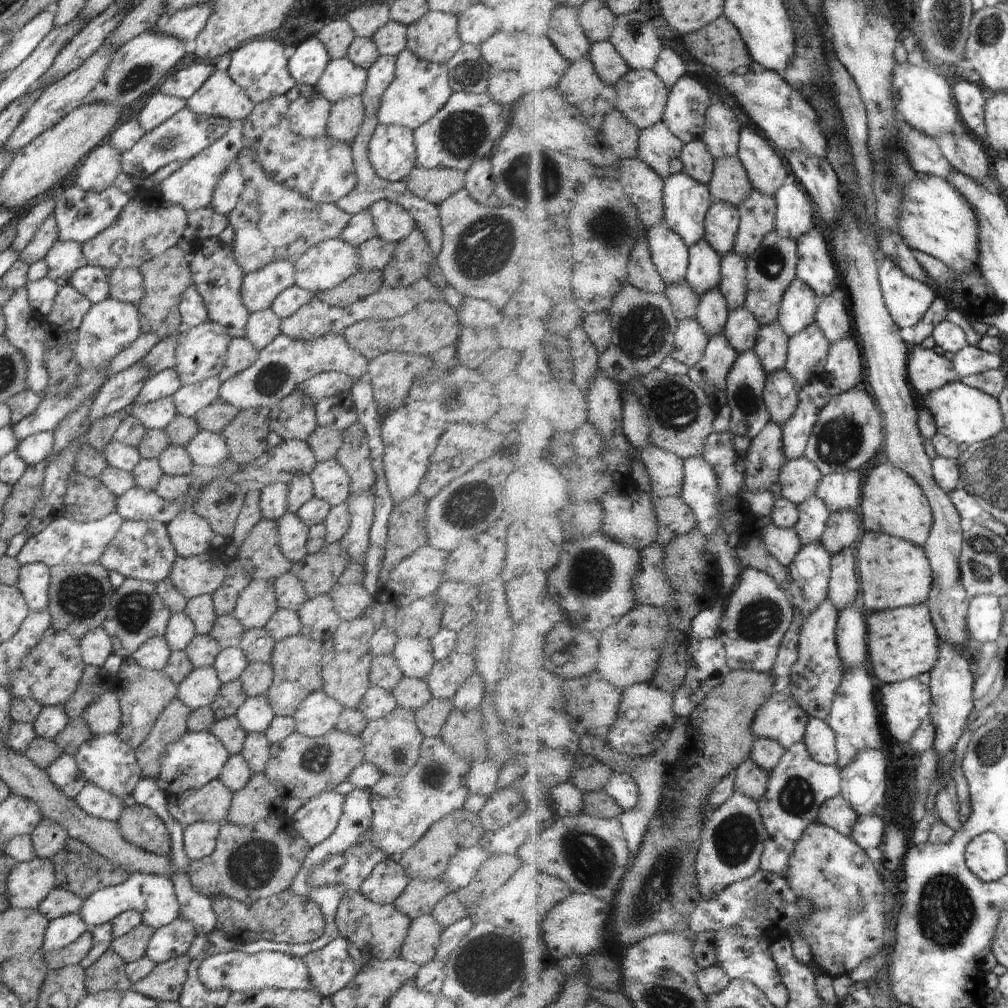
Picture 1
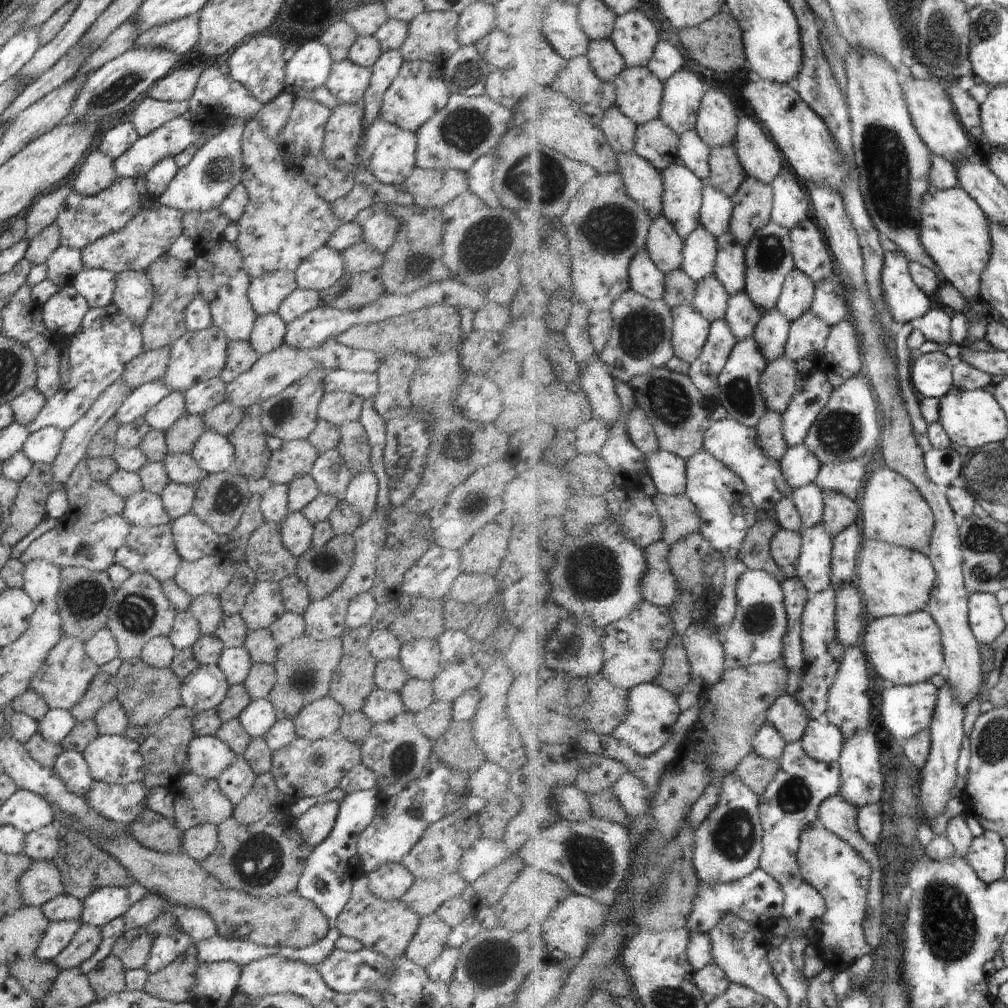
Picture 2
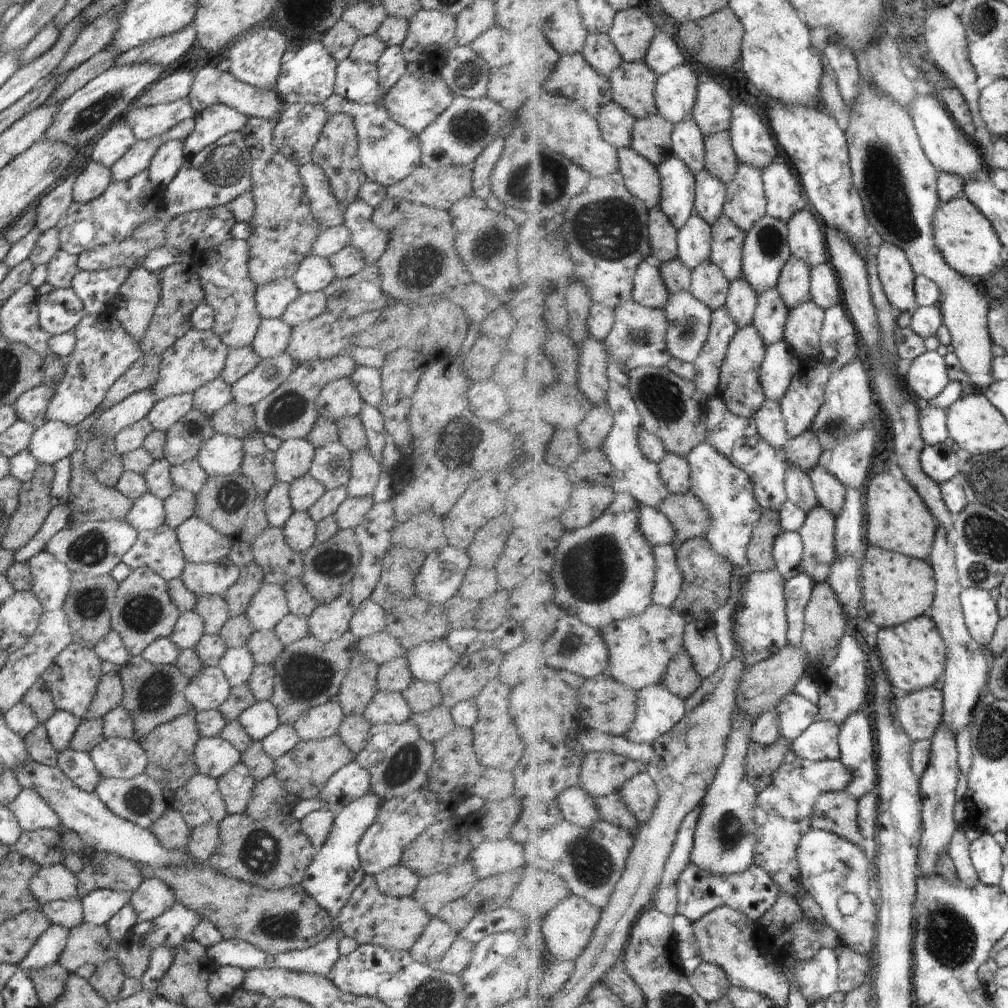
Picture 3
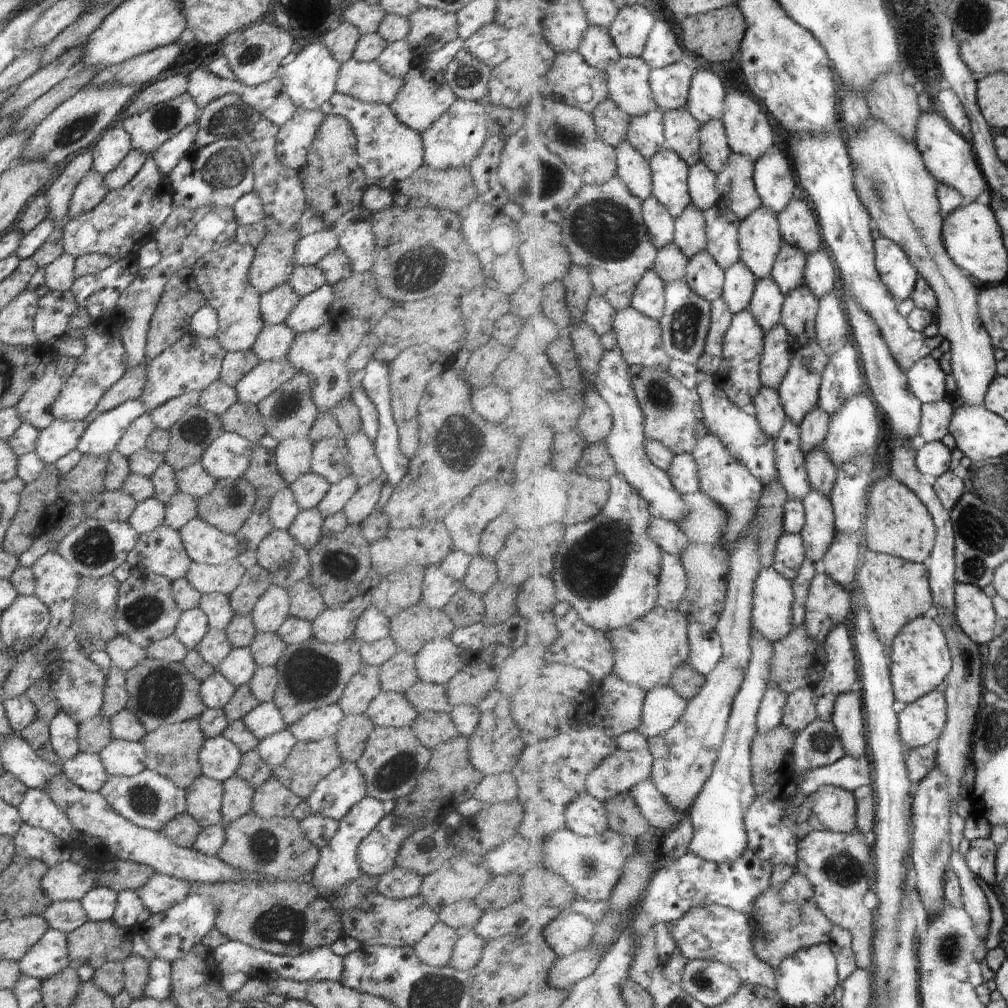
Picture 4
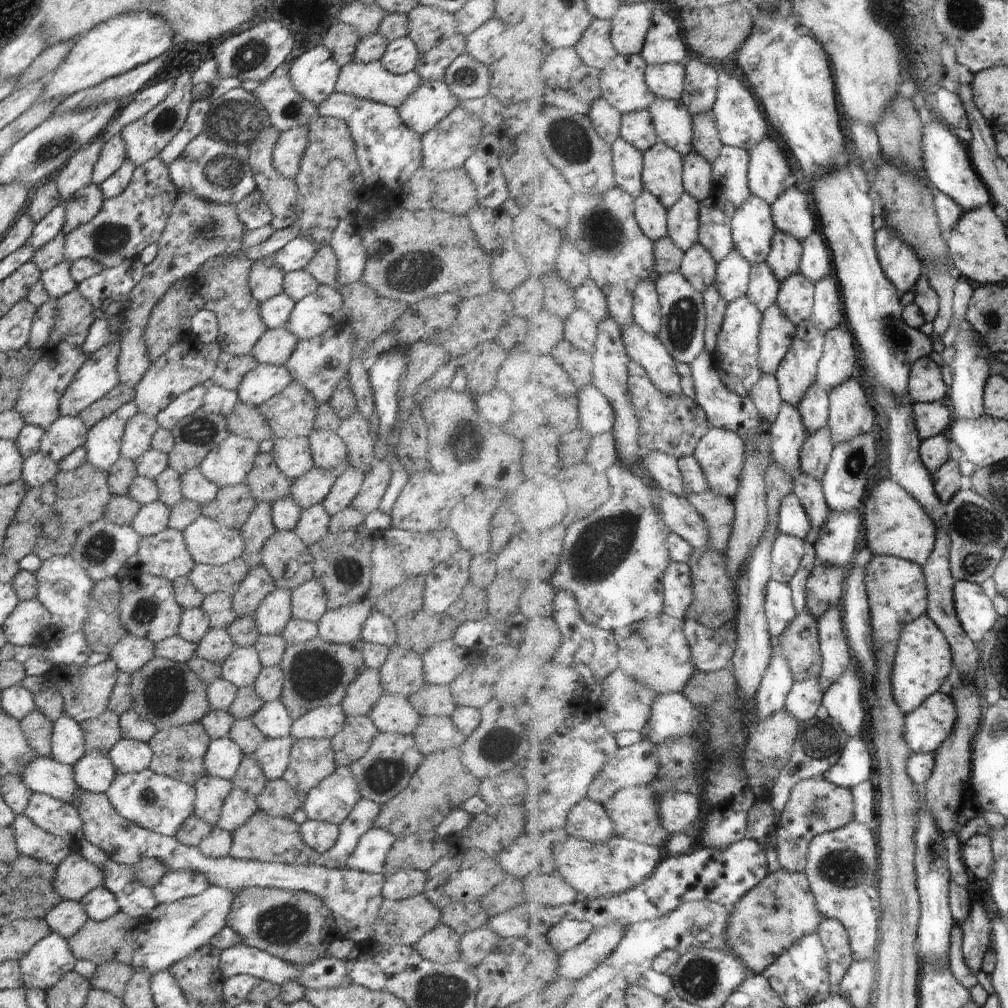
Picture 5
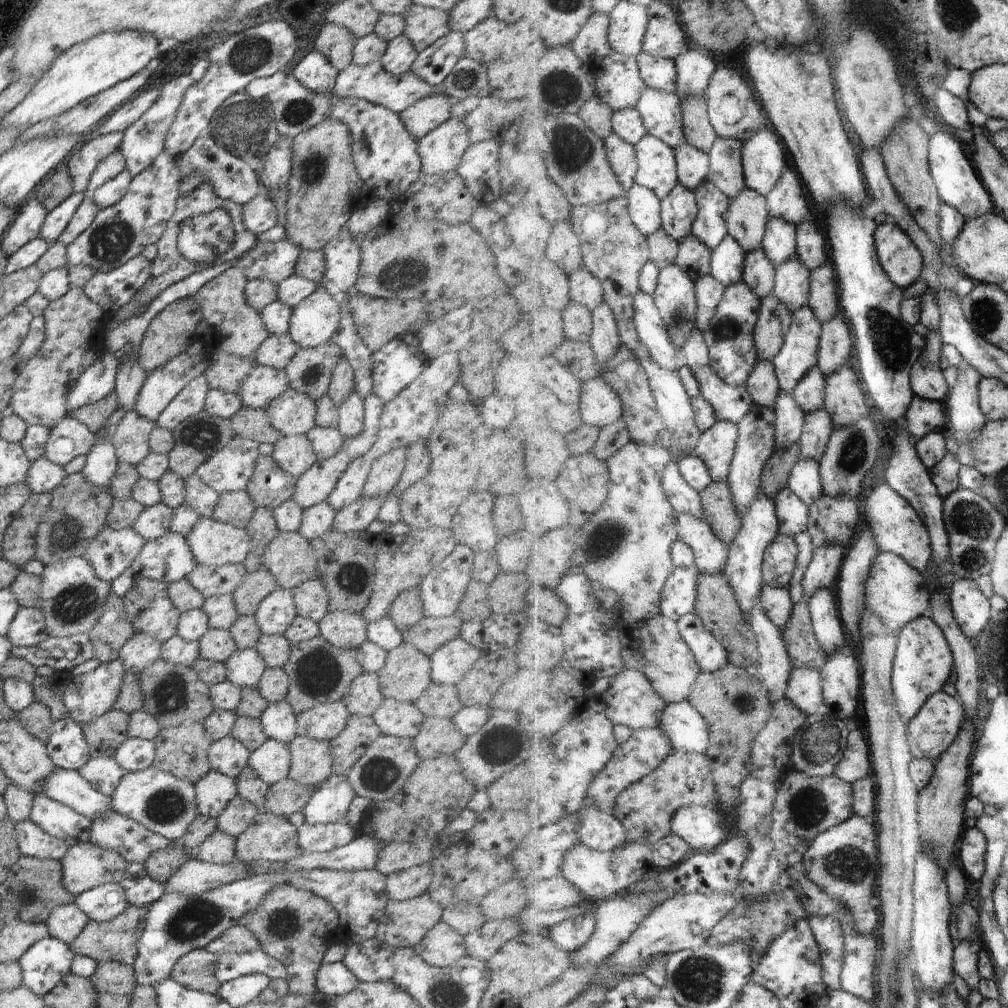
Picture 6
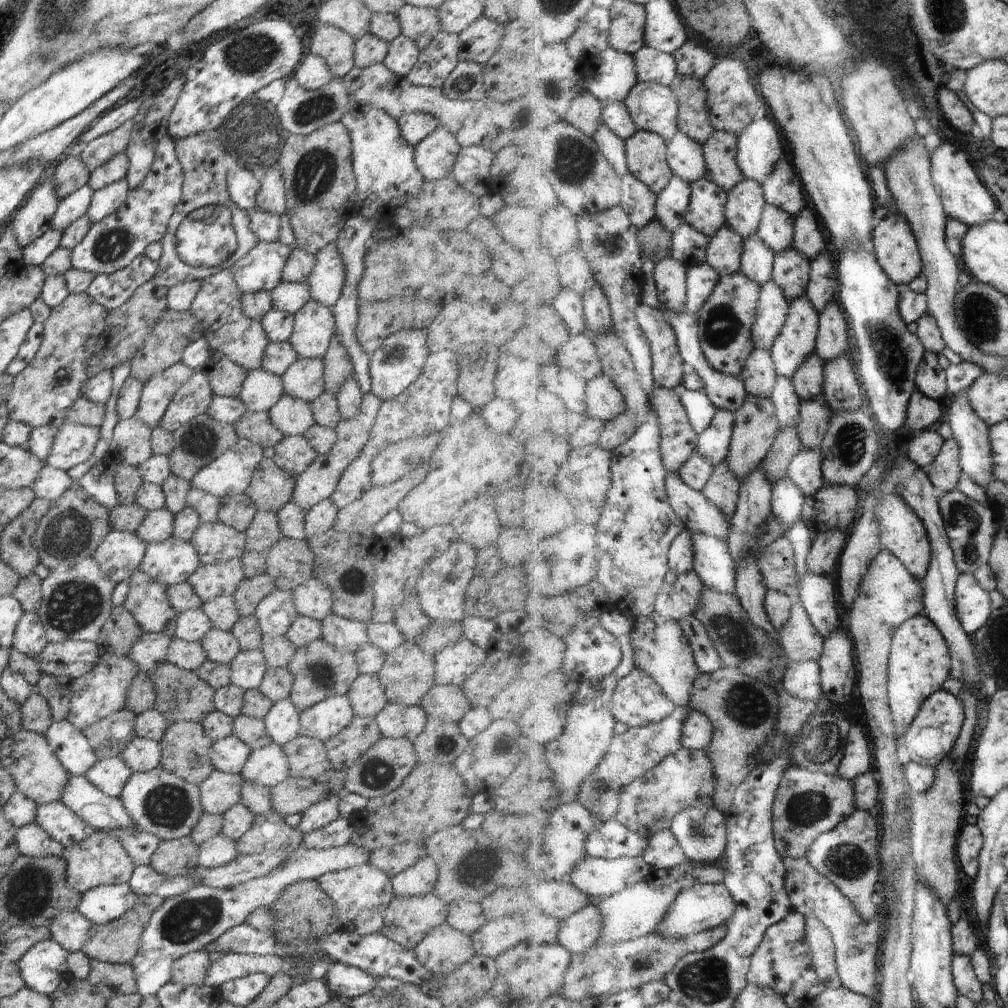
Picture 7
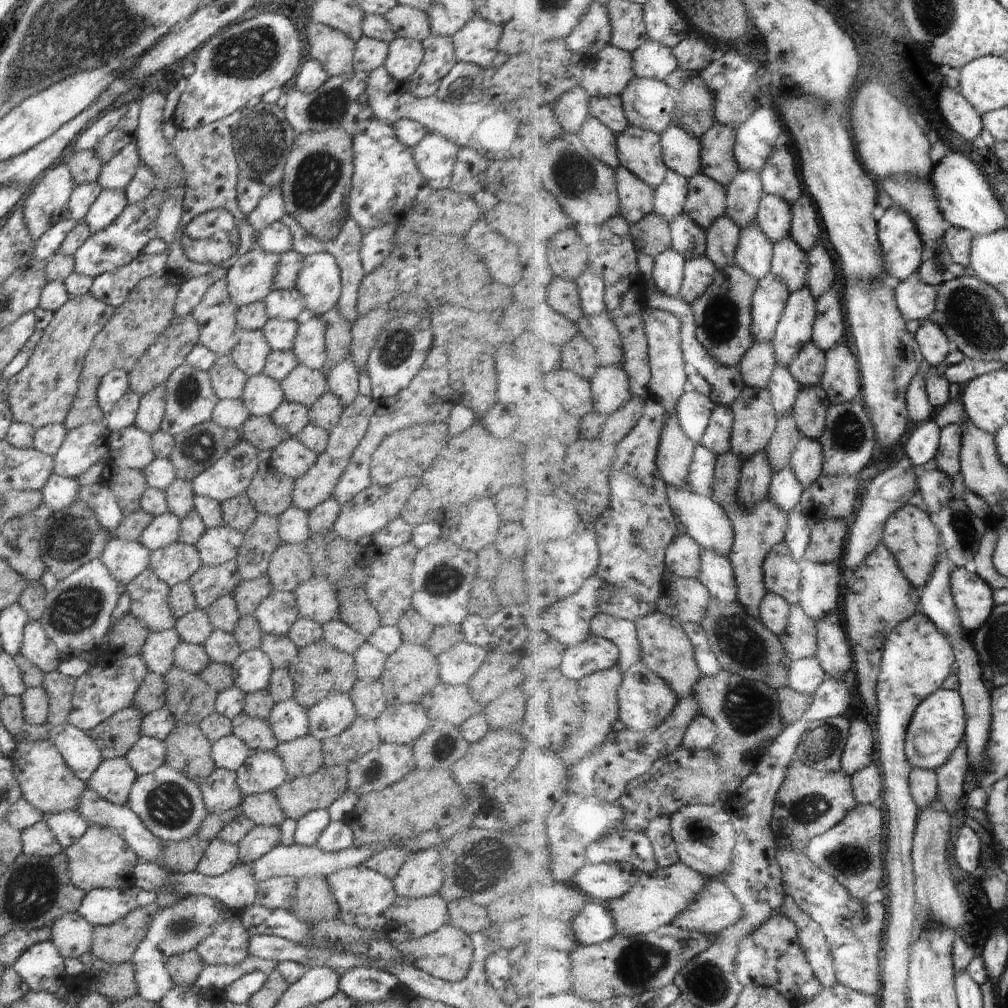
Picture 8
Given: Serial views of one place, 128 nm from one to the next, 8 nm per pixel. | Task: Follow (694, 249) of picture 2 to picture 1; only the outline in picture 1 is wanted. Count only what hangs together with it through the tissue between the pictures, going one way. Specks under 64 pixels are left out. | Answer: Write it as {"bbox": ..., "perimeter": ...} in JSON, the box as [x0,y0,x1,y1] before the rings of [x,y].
{"bbox":[687,239,722,296],"perimeter":[[[705,239],[690,247],[691,264],[687,280],[704,296],[706,292],[721,287],[722,257]]]}

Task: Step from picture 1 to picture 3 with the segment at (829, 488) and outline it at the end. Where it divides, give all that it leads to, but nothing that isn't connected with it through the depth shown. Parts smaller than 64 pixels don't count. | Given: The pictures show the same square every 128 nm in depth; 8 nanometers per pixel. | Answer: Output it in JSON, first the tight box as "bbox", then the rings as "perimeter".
{"bbox":[821,428,876,489],"perimeter":[[[866,428],[835,449],[824,451],[821,464],[848,489],[864,488],[876,452],[876,430]]]}

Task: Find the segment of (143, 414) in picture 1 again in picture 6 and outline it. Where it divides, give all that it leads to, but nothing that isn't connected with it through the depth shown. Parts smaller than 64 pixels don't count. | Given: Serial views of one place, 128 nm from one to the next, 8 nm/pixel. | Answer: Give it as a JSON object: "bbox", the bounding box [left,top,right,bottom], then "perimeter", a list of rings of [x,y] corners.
{"bbox":[156,375,209,432],"perimeter":[[[201,375],[190,380],[185,388],[168,404],[168,407],[160,414],[156,425],[170,432],[175,431],[176,426],[202,411],[205,411],[206,396],[209,392],[208,382]]]}

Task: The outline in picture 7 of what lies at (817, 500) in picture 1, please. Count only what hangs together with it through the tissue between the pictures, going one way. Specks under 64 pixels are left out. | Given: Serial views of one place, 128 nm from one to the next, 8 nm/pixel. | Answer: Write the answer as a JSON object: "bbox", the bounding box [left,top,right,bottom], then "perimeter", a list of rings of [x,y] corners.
{"bbox":[772,376,802,428],"perimeter":[[[780,376],[780,384],[776,386],[776,392],[774,392],[772,400],[776,400],[782,428],[798,428],[798,424],[802,420],[802,414],[800,414],[802,400],[796,394],[794,384]]]}

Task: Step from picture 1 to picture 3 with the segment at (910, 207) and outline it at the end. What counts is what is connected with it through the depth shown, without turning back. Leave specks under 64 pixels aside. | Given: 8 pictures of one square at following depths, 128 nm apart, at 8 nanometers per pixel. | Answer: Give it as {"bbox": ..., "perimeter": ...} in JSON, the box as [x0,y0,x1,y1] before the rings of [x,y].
{"bbox":[935,194,1004,280],"perimeter":[[[966,194],[950,199],[938,207],[935,239],[948,264],[970,280],[974,276],[992,276],[1004,266],[1004,244],[996,228]]]}

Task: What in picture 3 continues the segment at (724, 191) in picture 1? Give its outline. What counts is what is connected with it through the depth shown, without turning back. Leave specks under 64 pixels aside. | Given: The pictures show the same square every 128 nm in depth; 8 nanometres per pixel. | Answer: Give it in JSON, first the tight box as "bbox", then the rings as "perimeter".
{"bbox":[707,131,739,185],"perimeter":[[[731,131],[707,136],[707,168],[715,177],[729,185],[739,174],[739,156]]]}

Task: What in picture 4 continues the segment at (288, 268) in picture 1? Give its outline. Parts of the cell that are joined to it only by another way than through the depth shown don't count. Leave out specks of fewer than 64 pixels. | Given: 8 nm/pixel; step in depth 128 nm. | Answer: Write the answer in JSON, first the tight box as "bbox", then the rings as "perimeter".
{"bbox":[259,281,299,325],"perimeter":[[[288,281],[261,294],[259,298],[259,309],[263,321],[269,325],[284,323],[299,300],[299,294],[294,292]]]}

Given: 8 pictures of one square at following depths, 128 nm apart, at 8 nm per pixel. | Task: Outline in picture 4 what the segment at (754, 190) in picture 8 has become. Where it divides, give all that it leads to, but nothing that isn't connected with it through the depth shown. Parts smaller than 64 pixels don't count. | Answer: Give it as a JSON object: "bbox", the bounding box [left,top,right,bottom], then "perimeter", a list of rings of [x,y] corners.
{"bbox":[740,206,785,279],"perimeter":[[[762,206],[750,215],[740,229],[743,261],[755,275],[772,279],[775,266],[783,250],[785,238],[777,212]]]}

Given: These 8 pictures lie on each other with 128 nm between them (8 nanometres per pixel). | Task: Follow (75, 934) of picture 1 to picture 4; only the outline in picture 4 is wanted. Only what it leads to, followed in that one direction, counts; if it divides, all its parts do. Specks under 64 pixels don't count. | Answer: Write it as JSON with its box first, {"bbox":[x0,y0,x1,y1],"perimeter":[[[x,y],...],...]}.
{"bbox":[19,928,69,981],"perimeter":[[[50,928],[19,960],[21,974],[39,981],[63,971],[69,964],[67,934]]]}

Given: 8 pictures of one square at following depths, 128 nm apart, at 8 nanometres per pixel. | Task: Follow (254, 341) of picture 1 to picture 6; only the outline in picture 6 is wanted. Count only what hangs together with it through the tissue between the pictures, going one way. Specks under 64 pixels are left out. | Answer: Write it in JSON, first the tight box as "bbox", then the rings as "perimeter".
{"bbox":[254,334,300,371],"perimeter":[[[289,334],[269,335],[258,348],[254,363],[284,371],[300,350]]]}

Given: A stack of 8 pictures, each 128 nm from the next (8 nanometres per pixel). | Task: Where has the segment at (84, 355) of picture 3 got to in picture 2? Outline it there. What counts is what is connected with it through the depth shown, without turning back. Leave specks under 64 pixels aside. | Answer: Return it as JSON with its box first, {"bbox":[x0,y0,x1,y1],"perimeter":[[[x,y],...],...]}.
{"bbox":[28,304,144,433],"perimeter":[[[114,304],[104,308],[92,308],[84,316],[78,331],[67,340],[65,345],[68,356],[70,378],[62,384],[59,392],[48,399],[40,414],[28,424],[28,433],[45,427],[56,426],[68,431],[98,400],[100,394],[110,388],[116,380],[121,379],[130,360],[144,352],[142,334],[132,324],[128,316],[124,316]]]}

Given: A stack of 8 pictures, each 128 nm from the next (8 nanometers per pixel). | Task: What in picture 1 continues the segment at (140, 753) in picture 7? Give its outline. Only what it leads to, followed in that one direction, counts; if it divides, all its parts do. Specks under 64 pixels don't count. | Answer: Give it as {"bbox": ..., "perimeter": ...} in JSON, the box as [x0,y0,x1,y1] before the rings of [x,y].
{"bbox":[73,733,143,798],"perimeter":[[[116,733],[93,735],[90,740],[86,740],[80,746],[73,756],[76,764],[80,766],[80,770],[84,772],[87,783],[98,786],[100,790],[112,792],[118,798],[126,798],[128,794],[133,794],[136,784],[143,777],[135,756],[135,749],[120,740]]]}

